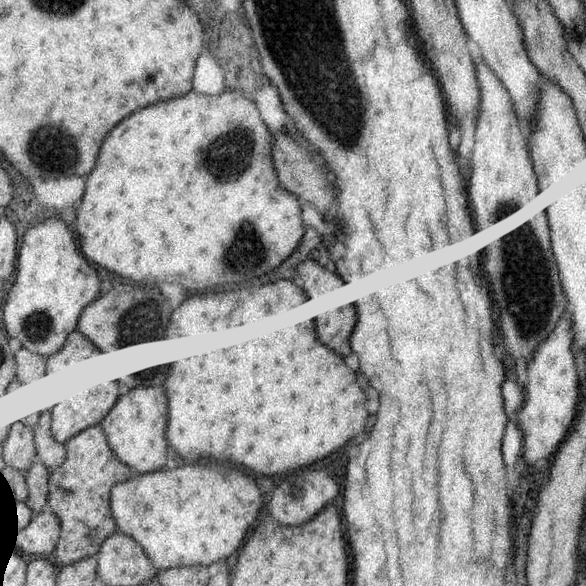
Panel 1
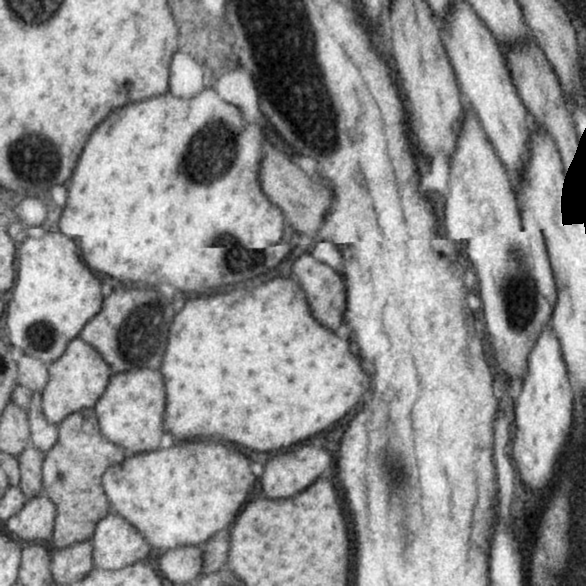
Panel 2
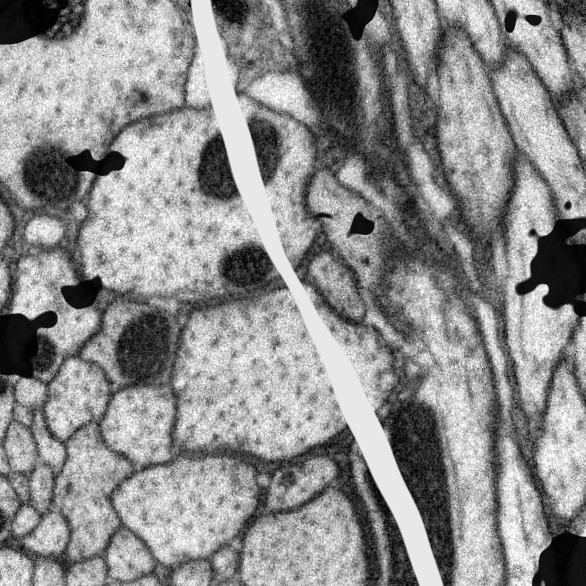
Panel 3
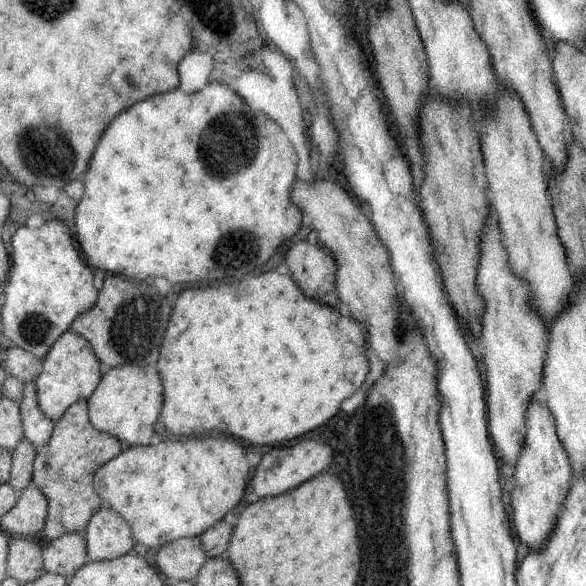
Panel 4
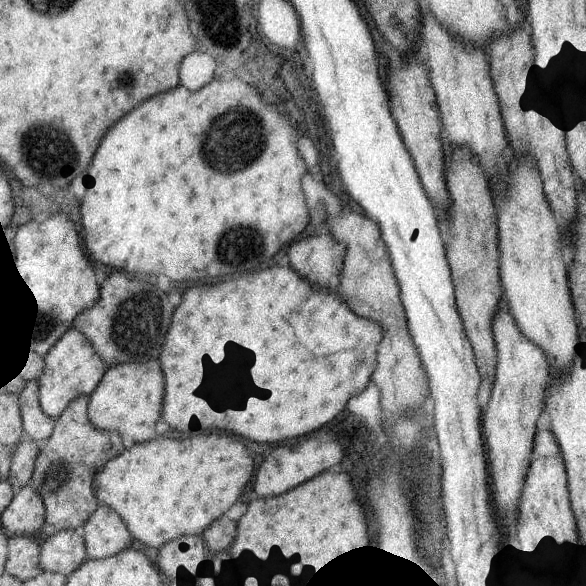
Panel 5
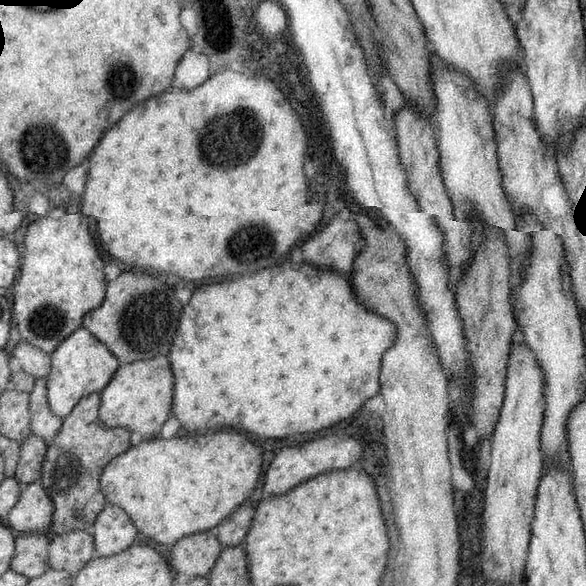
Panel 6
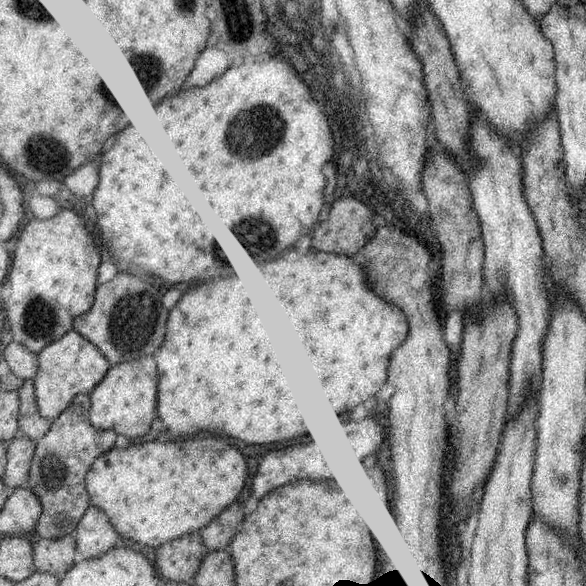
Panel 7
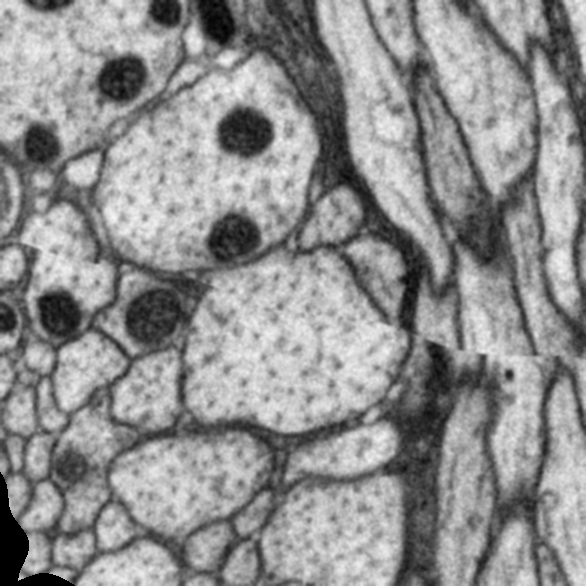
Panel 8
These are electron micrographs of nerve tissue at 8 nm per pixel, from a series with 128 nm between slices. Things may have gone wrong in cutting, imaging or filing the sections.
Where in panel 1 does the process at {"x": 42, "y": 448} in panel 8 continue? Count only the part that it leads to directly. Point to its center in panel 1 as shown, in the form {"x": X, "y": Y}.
{"x": 37, "y": 476}

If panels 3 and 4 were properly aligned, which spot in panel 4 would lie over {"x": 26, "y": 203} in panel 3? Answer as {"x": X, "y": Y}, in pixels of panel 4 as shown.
{"x": 20, "y": 182}

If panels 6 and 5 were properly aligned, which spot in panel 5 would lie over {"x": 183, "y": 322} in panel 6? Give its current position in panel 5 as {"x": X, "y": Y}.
{"x": 176, "y": 322}

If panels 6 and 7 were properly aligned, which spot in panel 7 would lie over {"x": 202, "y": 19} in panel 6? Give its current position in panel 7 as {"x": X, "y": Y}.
{"x": 220, "y": 12}

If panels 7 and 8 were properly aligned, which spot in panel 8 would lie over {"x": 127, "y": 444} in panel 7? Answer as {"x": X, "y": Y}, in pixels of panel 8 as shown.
{"x": 147, "y": 440}

